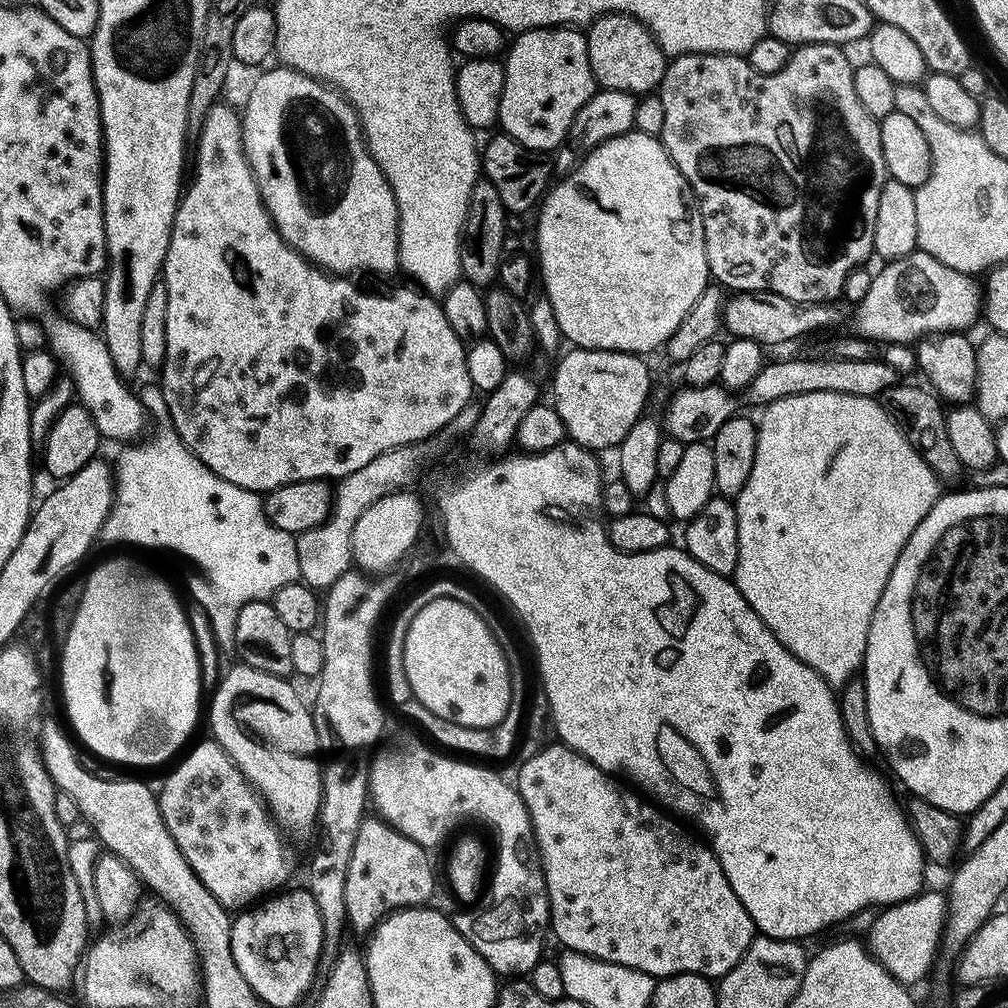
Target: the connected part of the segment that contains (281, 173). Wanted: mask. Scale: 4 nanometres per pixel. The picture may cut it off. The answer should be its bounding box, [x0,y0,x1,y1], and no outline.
[242,66,400,274]

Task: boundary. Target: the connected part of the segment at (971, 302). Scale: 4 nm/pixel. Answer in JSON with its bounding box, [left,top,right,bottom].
[855,250,982,344]

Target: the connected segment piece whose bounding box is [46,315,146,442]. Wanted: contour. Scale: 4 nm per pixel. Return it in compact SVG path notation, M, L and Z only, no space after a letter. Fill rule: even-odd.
M56 316L46 324L47 347L52 356L68 367L67 375L75 385L75 395L79 403L87 408L94 418L96 429L101 437L112 440L132 442L144 428L146 409L140 404L140 397L135 391L128 389L125 377L116 372L114 362L103 339L93 329L81 328L79 324Z

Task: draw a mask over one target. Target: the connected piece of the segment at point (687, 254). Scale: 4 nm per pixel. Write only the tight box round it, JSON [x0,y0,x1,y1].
[536,130,710,354]

